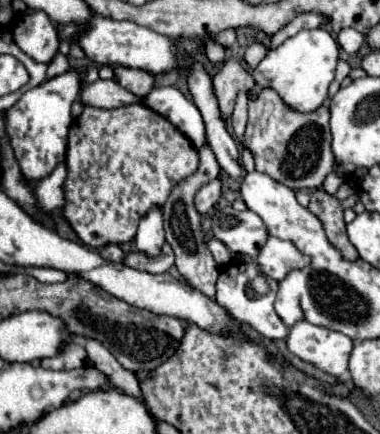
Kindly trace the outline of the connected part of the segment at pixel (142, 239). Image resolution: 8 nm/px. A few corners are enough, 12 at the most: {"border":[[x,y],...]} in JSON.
{"border":[[161,207],[139,223],[135,245],[155,257],[165,243]]}

